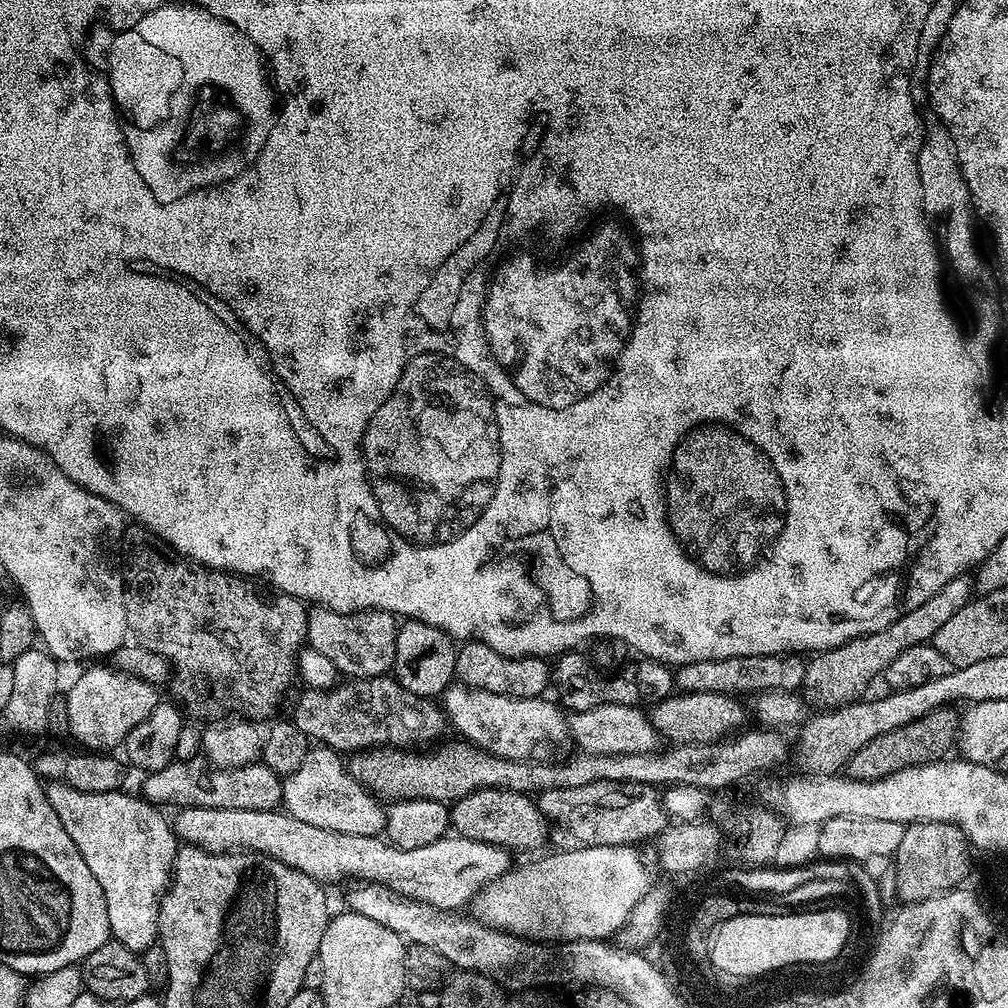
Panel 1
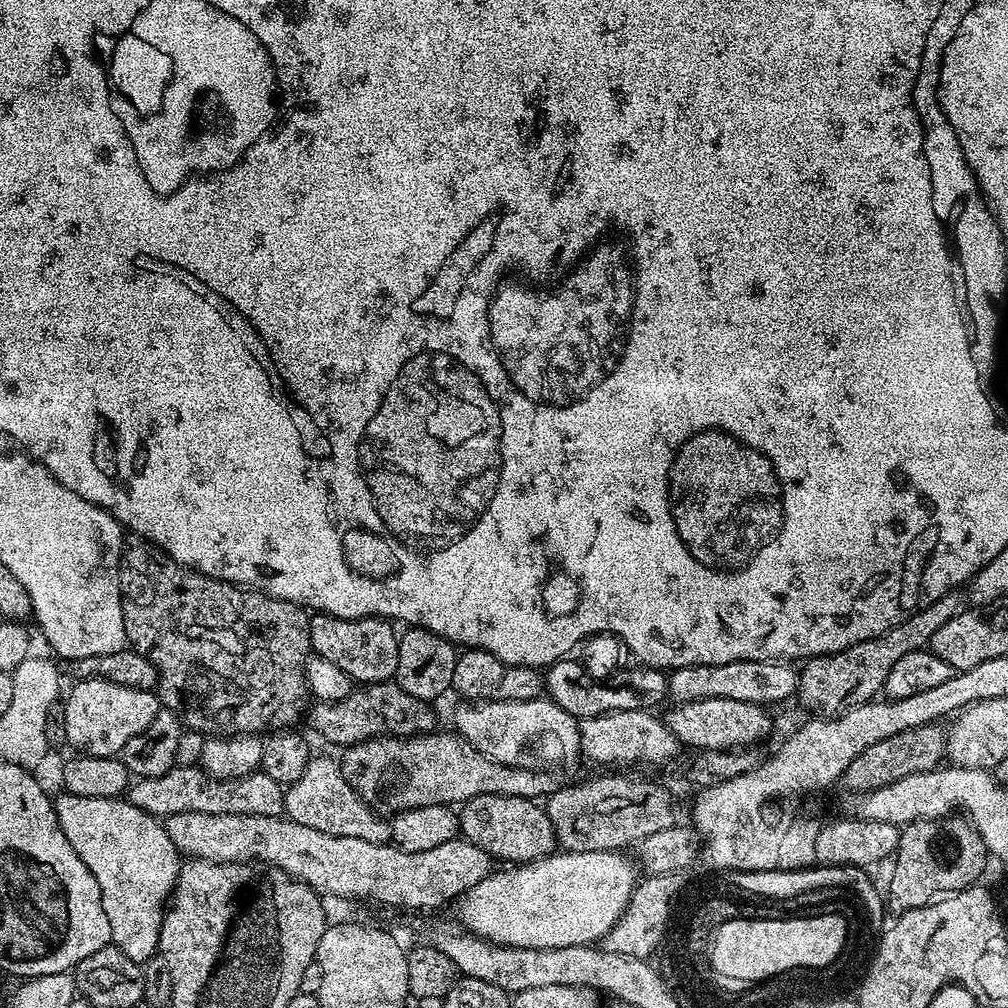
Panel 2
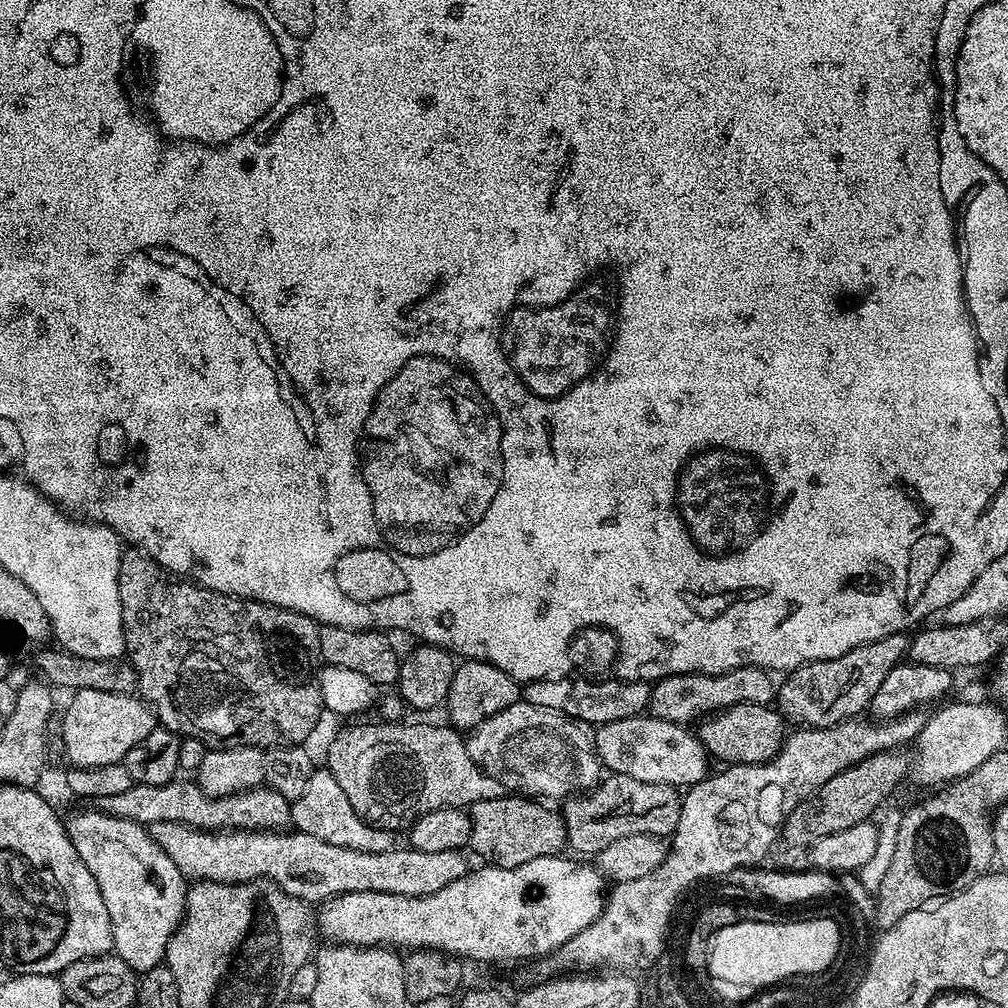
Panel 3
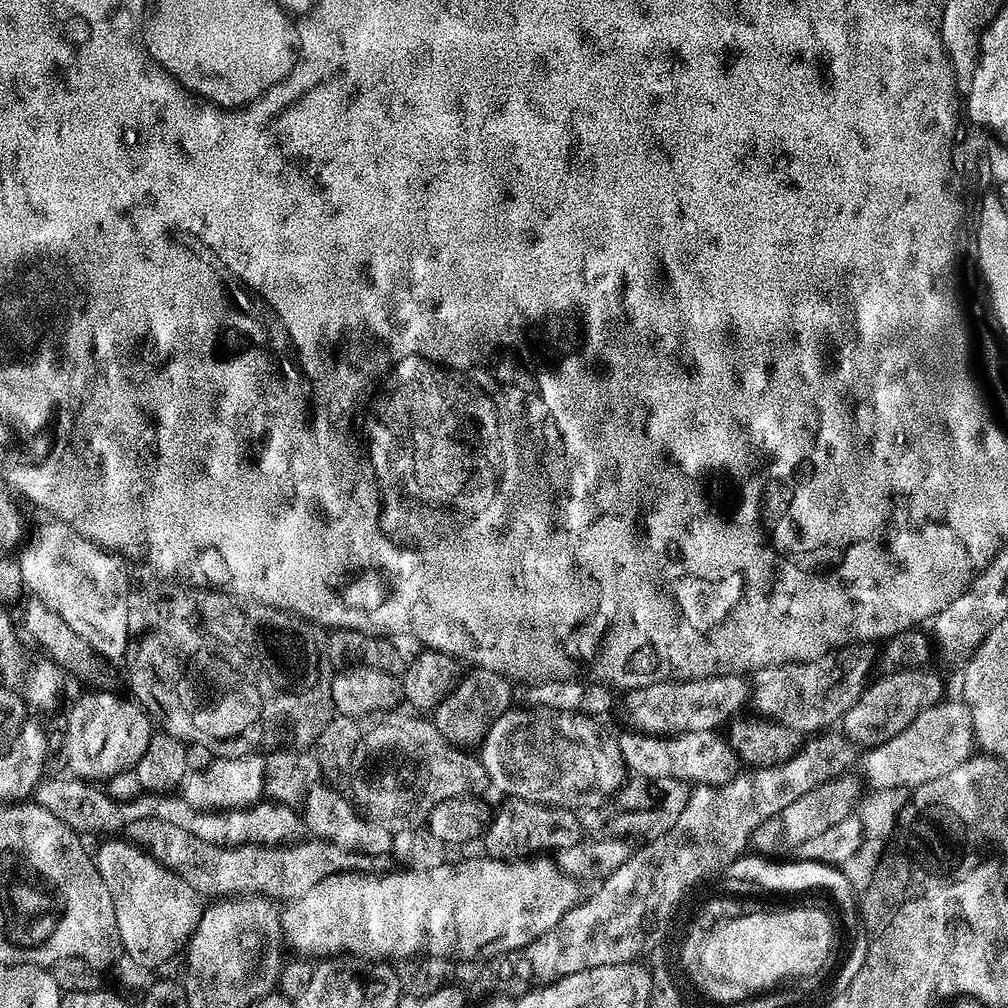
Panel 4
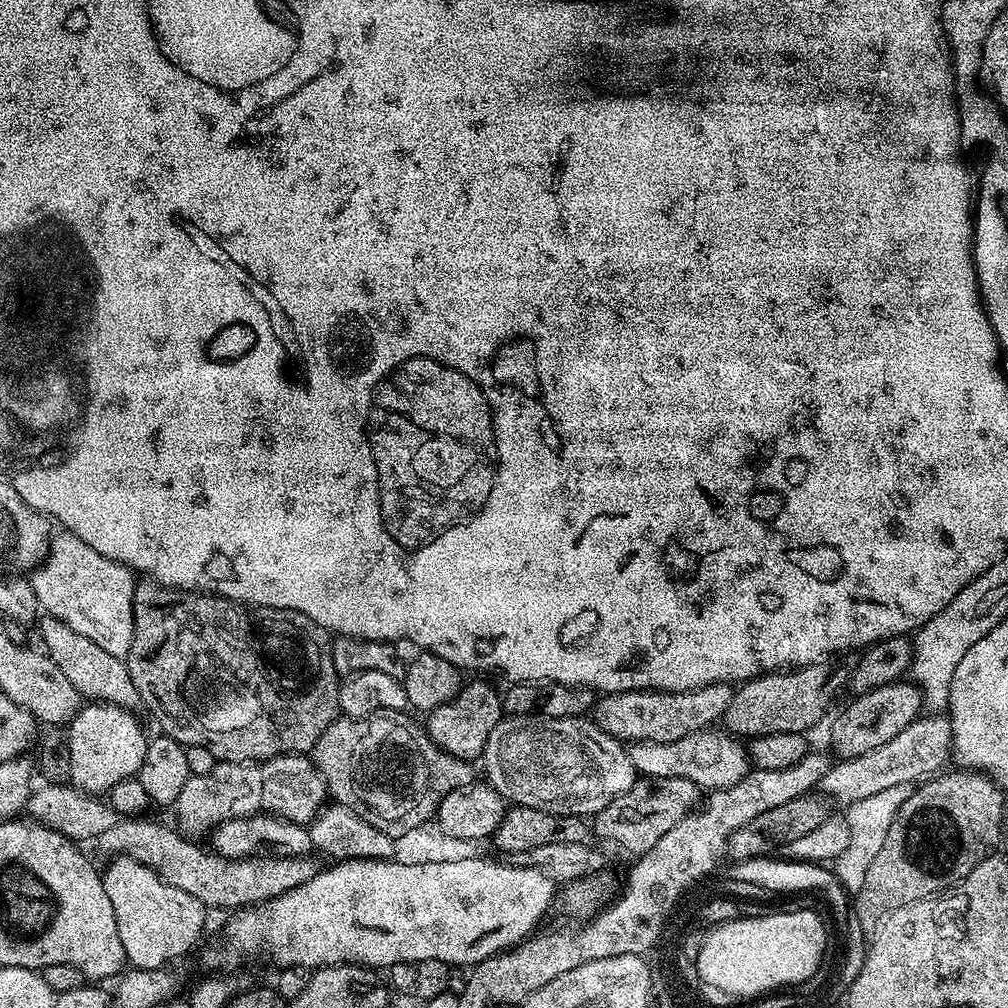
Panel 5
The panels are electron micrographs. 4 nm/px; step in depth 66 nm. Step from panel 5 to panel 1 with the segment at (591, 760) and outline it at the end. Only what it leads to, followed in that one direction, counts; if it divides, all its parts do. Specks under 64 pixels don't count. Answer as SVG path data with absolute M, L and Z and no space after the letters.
M453 682L442 694L442 711L447 723L464 735L467 743L507 760L551 760L569 739L565 713L548 701L548 698L518 698L490 694L486 690L467 688Z

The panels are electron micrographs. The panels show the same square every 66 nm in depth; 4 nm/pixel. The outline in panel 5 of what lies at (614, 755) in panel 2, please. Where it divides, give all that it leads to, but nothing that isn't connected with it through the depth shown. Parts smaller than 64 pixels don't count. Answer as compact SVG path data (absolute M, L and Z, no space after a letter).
M705 730L695 732L678 742L636 742L628 748L628 757L637 773L644 778L686 777L702 790L729 788L742 782L750 771L750 757L747 747L739 744L735 735L727 731Z

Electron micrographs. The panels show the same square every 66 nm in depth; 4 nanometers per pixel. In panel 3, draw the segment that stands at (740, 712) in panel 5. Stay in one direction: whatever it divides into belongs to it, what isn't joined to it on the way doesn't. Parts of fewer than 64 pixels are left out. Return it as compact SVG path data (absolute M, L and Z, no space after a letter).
M899 632L893 636L858 646L838 658L815 660L809 664L804 664L783 677L784 684L782 680L775 703L778 705L779 711L789 721L797 720L797 725L810 728L829 728L832 724L841 724L844 720L859 717L863 713L860 711L863 708L865 711L871 705L874 694L878 694L878 686L882 686L886 674L890 674L890 670L894 670L894 666L905 659L909 643L909 637L905 633Z

